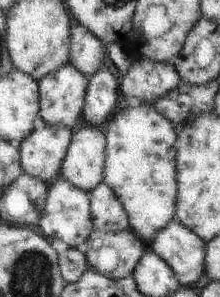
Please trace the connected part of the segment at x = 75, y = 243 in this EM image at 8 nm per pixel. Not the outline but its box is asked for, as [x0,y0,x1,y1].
[38,177,95,248]

